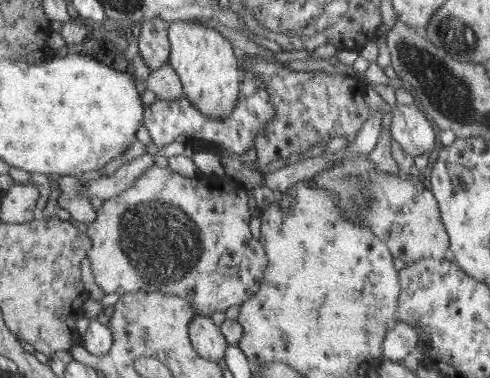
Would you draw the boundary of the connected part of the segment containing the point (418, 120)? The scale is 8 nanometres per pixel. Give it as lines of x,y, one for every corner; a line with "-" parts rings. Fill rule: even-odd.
414,104
393,107
390,133
401,145
403,152
412,158
433,152
435,133
431,123

